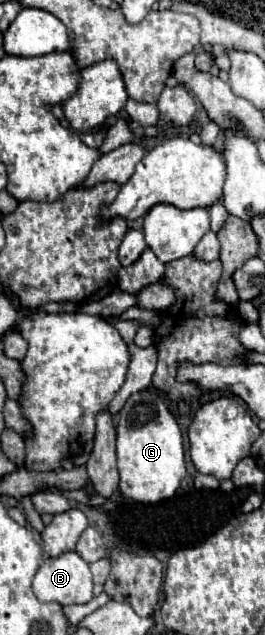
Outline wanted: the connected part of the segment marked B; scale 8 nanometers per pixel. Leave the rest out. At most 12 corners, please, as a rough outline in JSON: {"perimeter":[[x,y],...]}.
{"perimeter":[[76,551],[46,559],[34,577],[40,601],[92,599],[88,563]]}

